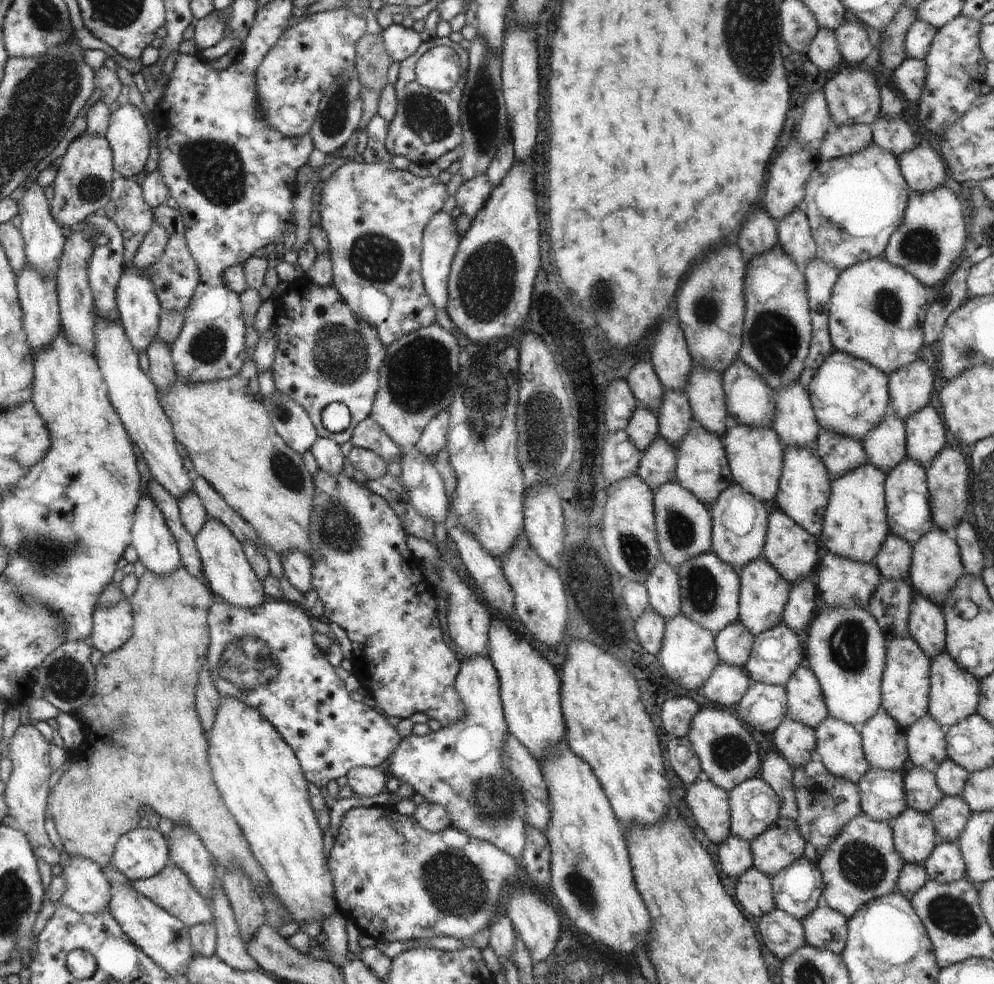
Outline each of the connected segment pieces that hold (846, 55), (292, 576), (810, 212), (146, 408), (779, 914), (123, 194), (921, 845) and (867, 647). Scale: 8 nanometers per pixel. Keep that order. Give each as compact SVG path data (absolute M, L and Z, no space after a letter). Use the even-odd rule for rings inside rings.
M843 22L835 30L835 37L845 64L860 65L873 47L865 27L858 22Z
M290 549L284 552L280 551L279 554L284 576L288 579L288 582L302 594L312 590L312 563L310 558L305 555L305 552L298 549Z
M876 144L853 155L829 161L821 160L811 172L802 202L812 234L816 236L813 239L818 240L822 248L818 250L817 258L830 264L840 274L852 265L883 256L889 238L902 224L907 201L911 198L907 182L898 166L898 158ZM824 224L832 224L832 228L828 228L830 238L834 236L834 232L848 232L852 238L860 238L862 246L856 240L856 246L854 242L850 242L850 246L842 250L844 246L836 244L834 248L838 250L828 252L824 244L832 244L832 242L822 242L818 238L818 236L826 236ZM874 238L878 238L878 250L872 250L872 246L866 246Z
M96 312L94 328L95 358L106 381L108 398L114 410L117 410L130 440L148 463L152 478L179 500L186 491L192 491L193 476L192 472L185 469L183 459L176 451L178 442L172 425L160 406L158 400L160 392L149 375L140 369L138 353L133 349L119 320L109 321Z
M778 908L760 918L758 924L762 944L780 959L789 957L805 946L805 932L801 920Z
M120 177L111 184L111 201L102 213L113 220L123 234L124 269L127 269L146 234L154 226L153 210L144 200L142 187L134 178Z
M906 808L888 824L893 832L896 850L906 863L922 865L940 841L928 813Z
M862 607L816 611L807 634L805 662L820 683L829 716L860 730L881 707L881 678L887 659L887 635Z

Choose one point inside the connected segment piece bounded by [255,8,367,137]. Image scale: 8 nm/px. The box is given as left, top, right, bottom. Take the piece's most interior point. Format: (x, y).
(295, 73)

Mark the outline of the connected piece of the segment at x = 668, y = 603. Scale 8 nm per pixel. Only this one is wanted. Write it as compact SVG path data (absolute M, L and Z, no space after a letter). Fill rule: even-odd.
M664 560L660 561L645 582L651 607L667 623L672 617L682 614L680 579L676 569Z

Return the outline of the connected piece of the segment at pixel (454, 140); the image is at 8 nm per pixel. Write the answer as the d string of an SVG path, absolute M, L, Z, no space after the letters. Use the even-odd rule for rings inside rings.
M432 37L428 41L422 41L418 50L412 56L405 58L400 63L399 77L394 84L397 96L397 107L394 118L387 121L387 135L385 149L392 156L406 156L410 162L428 165L440 158L443 154L452 150L458 150L463 141L462 127L460 126L460 99L465 85L465 72L469 65L469 52L462 48L460 43L450 40L450 37ZM444 45L452 48L459 56L461 68L460 79L450 92L441 93L423 87L416 78L415 66L418 59L435 46Z

